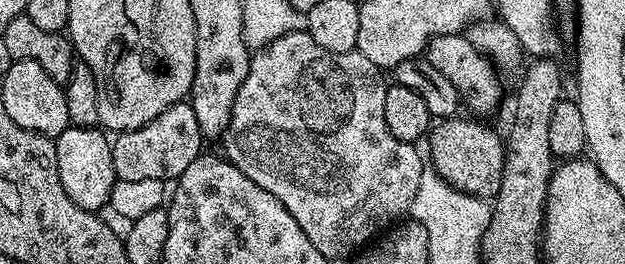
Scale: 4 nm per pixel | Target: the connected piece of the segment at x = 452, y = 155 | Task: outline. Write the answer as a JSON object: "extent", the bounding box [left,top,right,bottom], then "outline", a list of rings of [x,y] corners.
{"extent":[425,114,505,202],"outline":[[[456,114],[436,119],[432,123],[425,137],[425,145],[431,151],[429,164],[446,184],[452,184],[466,196],[476,196],[487,202],[498,194],[501,186],[501,174],[505,166],[505,140],[493,129],[482,128],[478,119],[462,120],[461,117]]]}

